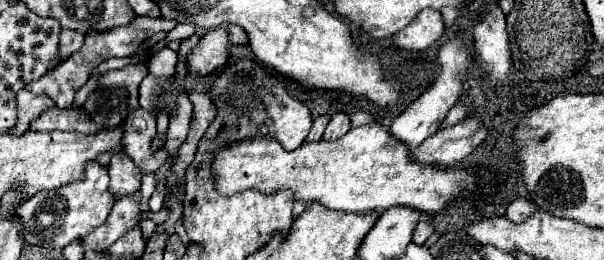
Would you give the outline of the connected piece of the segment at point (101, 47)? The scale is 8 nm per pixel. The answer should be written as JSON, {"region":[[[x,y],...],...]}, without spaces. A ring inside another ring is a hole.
{"region":[[[137,16],[129,26],[119,26],[119,28],[113,28],[113,30],[107,30],[107,32],[101,32],[101,34],[89,34],[85,36],[85,42],[81,46],[79,52],[71,54],[71,58],[63,64],[59,64],[57,68],[49,70],[43,78],[27,84],[25,88],[33,94],[47,94],[57,108],[69,108],[71,102],[73,102],[73,96],[75,92],[89,80],[87,76],[107,58],[113,58],[113,56],[119,56],[119,58],[125,58],[125,56],[131,56],[141,42],[145,42],[147,38],[151,38],[153,34],[157,32],[169,32],[177,26],[177,22],[171,22],[167,18],[143,18],[143,16]]]}

